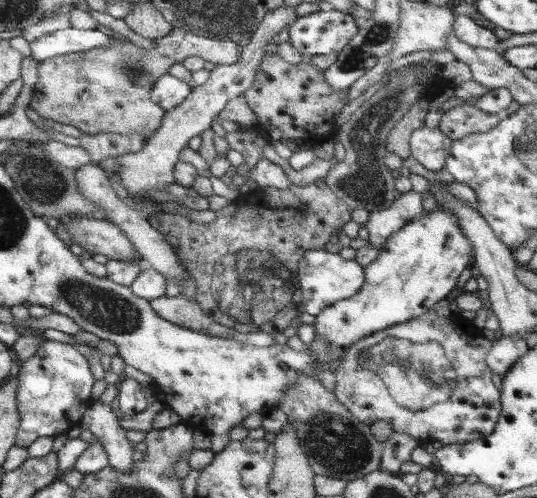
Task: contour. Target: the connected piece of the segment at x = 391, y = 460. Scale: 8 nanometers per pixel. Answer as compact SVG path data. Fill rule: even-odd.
M394 432L385 442L382 452L381 468L385 471L400 474L402 464L411 460L411 452L417 448L418 441L408 434Z

